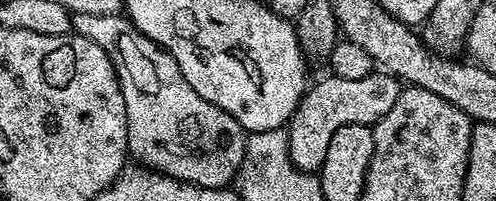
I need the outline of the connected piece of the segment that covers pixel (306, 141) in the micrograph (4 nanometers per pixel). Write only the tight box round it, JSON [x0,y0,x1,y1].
[287,72,399,171]

